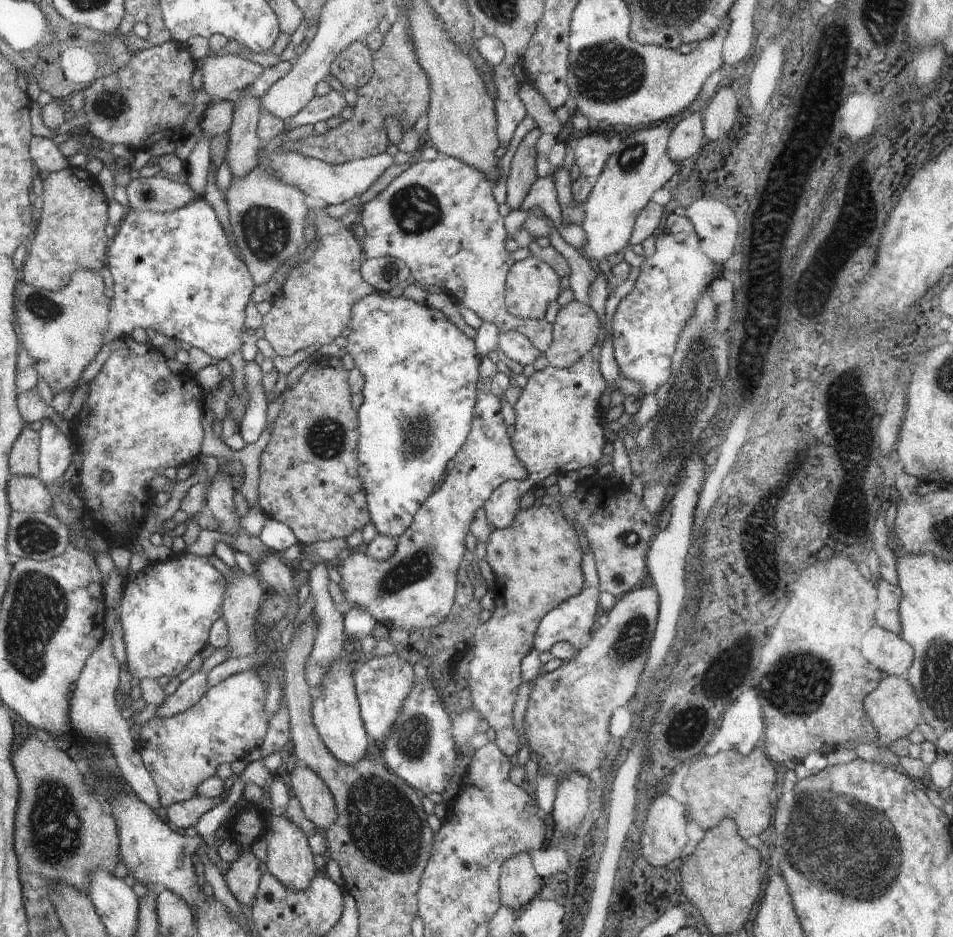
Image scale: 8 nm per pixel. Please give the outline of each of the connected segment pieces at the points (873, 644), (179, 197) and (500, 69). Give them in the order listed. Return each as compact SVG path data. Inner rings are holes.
M874 626L864 636L862 656L879 671L900 677L913 663L914 649L901 636Z
M136 177L126 186L128 208L166 212L183 207L197 196L188 186L163 177Z
M505 62L493 68L495 86L496 132L500 146L508 146L514 130L527 115L525 106L518 96L520 83L516 81L513 70Z

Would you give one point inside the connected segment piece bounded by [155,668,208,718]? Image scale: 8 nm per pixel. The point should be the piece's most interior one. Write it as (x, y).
(190, 691)

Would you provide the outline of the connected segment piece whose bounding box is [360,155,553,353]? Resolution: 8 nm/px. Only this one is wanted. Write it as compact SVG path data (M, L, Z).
M438 156L431 161L421 161L410 165L400 176L397 176L382 192L379 192L372 200L362 205L362 214L360 214L360 224L364 226L366 236L360 241L361 248L364 250L368 259L379 259L382 257L401 260L410 269L412 280L416 280L422 288L426 285L436 285L441 290L446 291L459 305L470 308L472 312L481 318L483 322L495 324L500 333L516 331L523 334L540 353L545 353L550 348L553 341L553 324L544 319L521 319L508 313L505 301L506 279L515 260L511 253L506 250L504 243L509 238L508 228L506 227L506 218L498 213L498 204L492 195L492 185L489 180L476 167L466 164L461 160L449 156Z

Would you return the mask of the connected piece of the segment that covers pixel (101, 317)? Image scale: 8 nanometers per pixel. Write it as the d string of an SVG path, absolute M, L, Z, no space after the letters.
M76 271L71 281L58 292L45 291L23 281L19 284L14 305L14 324L19 342L27 348L37 373L44 378L54 395L60 391L74 392L81 386L80 374L102 348L103 334L109 327L110 310L110 298L104 295L104 288L105 280L100 271Z

